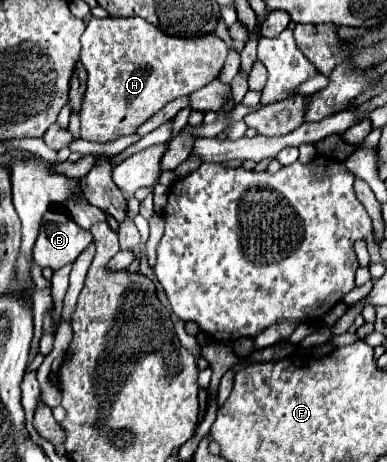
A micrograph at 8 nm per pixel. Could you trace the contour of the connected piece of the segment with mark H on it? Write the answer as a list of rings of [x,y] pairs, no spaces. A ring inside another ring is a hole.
[[[91,17],[85,33],[81,35],[81,63],[87,69],[87,91],[81,105],[81,139],[95,143],[109,143],[121,135],[131,135],[143,125],[149,117],[153,117],[159,109],[163,109],[169,101],[191,95],[193,91],[205,87],[213,79],[219,77],[219,71],[227,57],[227,45],[217,35],[197,37],[197,39],[181,39],[169,37],[159,31],[155,25],[141,17]]]

